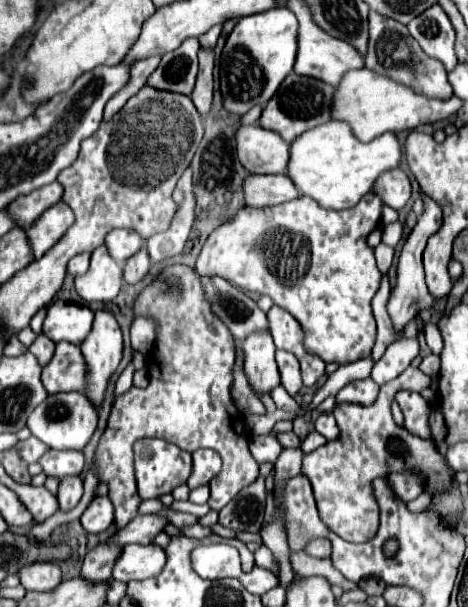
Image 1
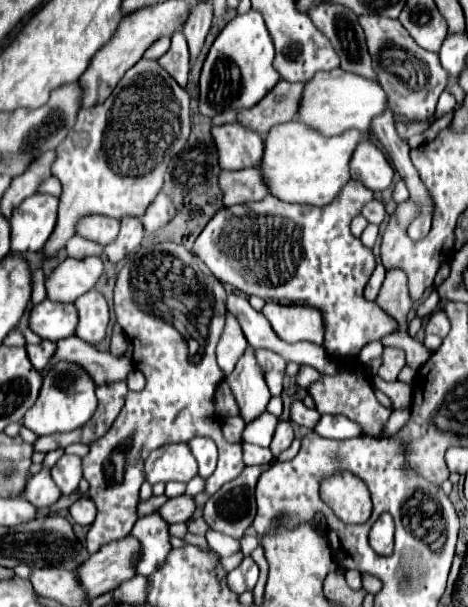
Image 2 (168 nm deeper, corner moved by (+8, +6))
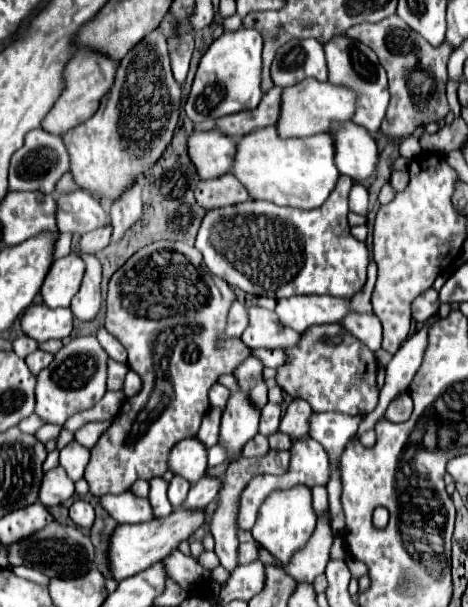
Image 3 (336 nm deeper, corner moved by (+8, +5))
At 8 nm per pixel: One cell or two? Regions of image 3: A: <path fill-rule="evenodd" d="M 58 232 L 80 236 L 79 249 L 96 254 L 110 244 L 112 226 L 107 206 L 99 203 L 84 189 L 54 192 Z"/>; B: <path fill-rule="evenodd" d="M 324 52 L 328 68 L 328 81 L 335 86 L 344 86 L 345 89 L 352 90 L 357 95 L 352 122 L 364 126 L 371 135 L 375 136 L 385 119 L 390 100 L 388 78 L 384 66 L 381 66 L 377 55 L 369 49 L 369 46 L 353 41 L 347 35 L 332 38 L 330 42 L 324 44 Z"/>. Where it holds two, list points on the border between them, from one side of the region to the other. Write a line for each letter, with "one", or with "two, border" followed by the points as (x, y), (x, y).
A: two, border (109, 223), (100, 225), (80, 236)
B: one

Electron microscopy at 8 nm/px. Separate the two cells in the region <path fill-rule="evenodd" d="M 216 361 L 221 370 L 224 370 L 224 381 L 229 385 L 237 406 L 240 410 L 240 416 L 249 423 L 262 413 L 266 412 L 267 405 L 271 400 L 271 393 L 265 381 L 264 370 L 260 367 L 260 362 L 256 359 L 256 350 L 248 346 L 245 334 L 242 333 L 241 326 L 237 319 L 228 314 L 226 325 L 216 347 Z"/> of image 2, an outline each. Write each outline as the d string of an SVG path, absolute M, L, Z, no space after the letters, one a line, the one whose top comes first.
M228 314L226 325L216 347L216 361L221 370L224 370L224 378L227 378L234 370L238 358L245 348L248 347L245 334L242 333L241 326L237 319Z
M254 347L245 348L245 352L242 352L237 360L235 370L224 378L224 381L237 400L240 416L245 423L257 419L266 412L272 395L265 381L264 370L256 359Z

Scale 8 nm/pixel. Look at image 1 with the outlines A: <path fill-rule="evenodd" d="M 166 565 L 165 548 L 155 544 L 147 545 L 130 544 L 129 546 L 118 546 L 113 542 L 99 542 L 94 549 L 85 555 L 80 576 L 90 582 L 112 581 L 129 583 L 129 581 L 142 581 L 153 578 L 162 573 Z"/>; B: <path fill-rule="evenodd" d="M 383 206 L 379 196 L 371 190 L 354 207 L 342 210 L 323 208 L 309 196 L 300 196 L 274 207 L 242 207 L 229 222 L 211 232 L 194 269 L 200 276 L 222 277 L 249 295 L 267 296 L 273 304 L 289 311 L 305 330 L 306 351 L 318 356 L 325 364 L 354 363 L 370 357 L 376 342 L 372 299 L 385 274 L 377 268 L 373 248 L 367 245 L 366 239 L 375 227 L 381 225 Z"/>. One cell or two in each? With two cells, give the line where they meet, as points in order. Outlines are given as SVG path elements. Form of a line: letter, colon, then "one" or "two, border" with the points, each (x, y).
A: two, border (124, 546), (121, 554), (112, 566), (112, 579)
B: one

